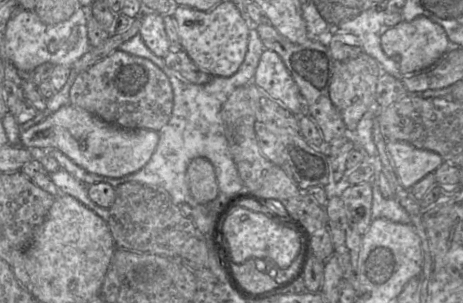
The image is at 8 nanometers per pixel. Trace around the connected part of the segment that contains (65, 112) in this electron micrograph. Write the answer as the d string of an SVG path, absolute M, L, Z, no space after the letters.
M71 104L61 107L20 134L20 145L23 147L59 150L88 172L110 178L139 171L150 160L158 142L156 131L116 127Z

